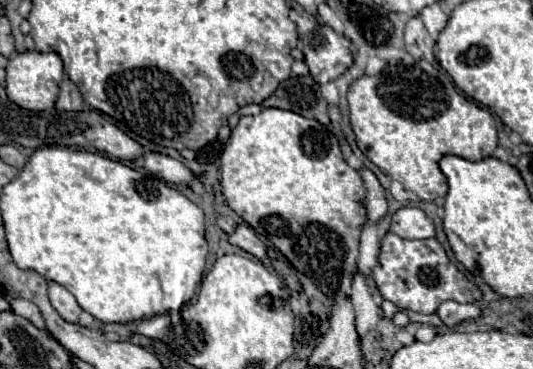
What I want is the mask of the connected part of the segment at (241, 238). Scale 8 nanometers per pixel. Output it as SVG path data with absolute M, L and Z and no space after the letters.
M245 224L237 226L237 230L229 236L229 242L235 244L235 246L239 246L239 248L243 248L243 250L249 252L249 254L253 254L253 256L259 258L259 260L265 260L265 258L267 258L267 248L265 248L265 244L257 238L255 230L249 228L249 226L245 226Z

